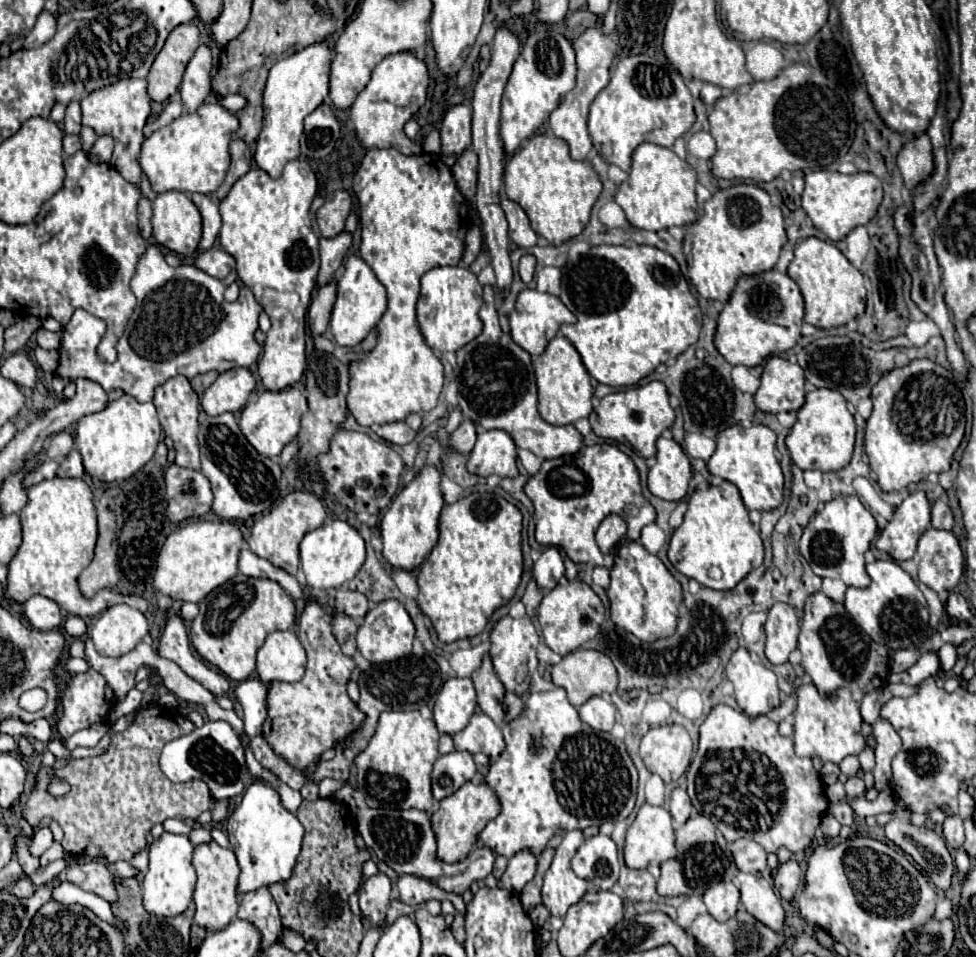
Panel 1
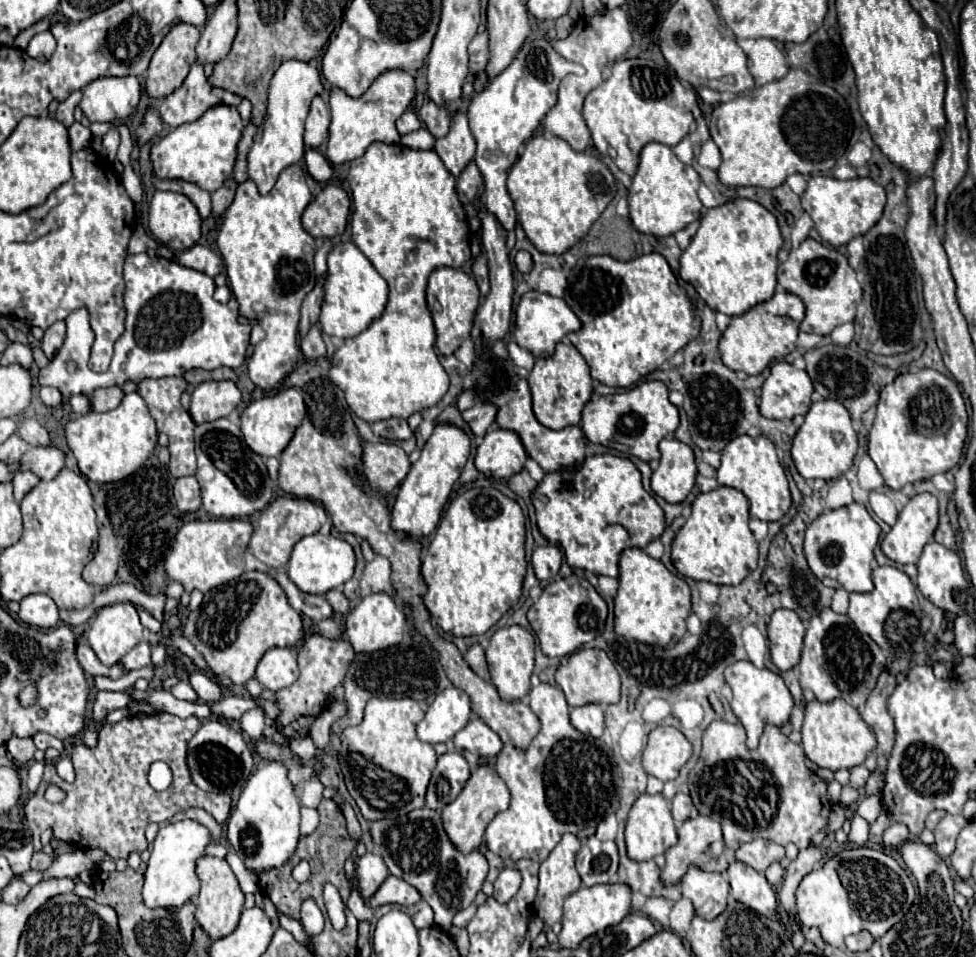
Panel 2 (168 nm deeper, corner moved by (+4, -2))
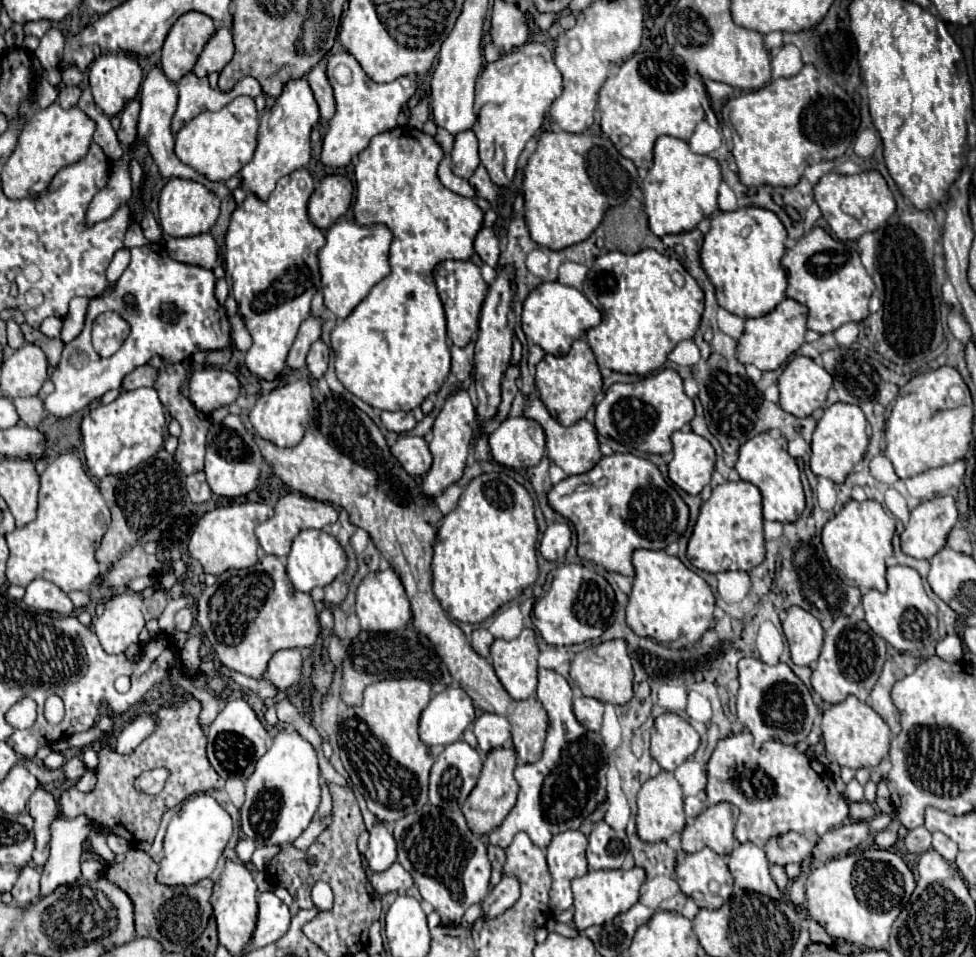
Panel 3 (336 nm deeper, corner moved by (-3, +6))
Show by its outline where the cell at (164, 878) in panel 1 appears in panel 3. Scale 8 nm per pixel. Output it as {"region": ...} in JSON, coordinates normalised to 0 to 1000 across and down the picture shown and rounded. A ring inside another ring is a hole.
{"region":[[[201,830],[189,838],[184,848],[174,857],[168,874],[168,897],[162,907],[162,922],[168,926],[199,926],[209,917],[217,917],[223,897],[238,874],[238,857],[234,848],[215,832]]]}

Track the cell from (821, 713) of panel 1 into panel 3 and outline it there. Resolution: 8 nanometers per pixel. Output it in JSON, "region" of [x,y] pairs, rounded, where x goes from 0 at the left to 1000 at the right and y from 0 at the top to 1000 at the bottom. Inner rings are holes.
{"region":[[[875,727],[846,740],[842,746],[840,763],[842,763],[842,773],[846,777],[846,788],[852,790],[855,796],[859,796],[861,800],[893,803],[910,788],[912,782],[910,757],[887,734],[881,734]]]}

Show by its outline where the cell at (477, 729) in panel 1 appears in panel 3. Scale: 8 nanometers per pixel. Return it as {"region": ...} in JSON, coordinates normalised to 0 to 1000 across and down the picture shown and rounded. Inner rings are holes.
{"region":[[[496,744],[486,752],[484,765],[490,771],[492,784],[502,786],[506,782],[516,780],[523,773],[523,754],[516,748]]]}

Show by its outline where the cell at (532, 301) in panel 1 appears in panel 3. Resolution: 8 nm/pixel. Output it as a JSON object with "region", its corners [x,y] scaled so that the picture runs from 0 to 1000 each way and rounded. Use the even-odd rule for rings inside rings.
{"region":[[[564,295],[564,297],[553,297],[543,305],[543,309],[537,313],[537,324],[535,324],[535,345],[541,355],[547,359],[555,362],[557,368],[576,372],[584,366],[584,359],[598,351],[598,347],[615,336],[615,326],[600,313],[596,305],[590,301],[578,299],[574,295]]]}

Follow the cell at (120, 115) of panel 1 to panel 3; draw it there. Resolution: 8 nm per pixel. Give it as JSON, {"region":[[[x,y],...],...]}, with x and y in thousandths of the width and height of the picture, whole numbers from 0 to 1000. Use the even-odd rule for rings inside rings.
{"region":[[[107,56],[92,69],[92,94],[96,107],[107,119],[121,119],[133,104],[139,102],[145,88],[143,67],[127,56]]]}

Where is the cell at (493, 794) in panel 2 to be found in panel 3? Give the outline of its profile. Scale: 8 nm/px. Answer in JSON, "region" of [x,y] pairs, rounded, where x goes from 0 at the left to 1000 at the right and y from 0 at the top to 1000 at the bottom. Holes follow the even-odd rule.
{"region":[[[510,782],[510,784],[502,784],[502,788],[498,790],[490,819],[486,821],[486,825],[473,840],[473,851],[475,851],[482,867],[486,867],[486,871],[494,874],[494,871],[500,871],[502,867],[510,865],[514,861],[514,857],[518,855],[518,851],[527,844],[529,830],[531,830],[531,817],[525,811],[527,800],[529,800],[527,784]]]}

